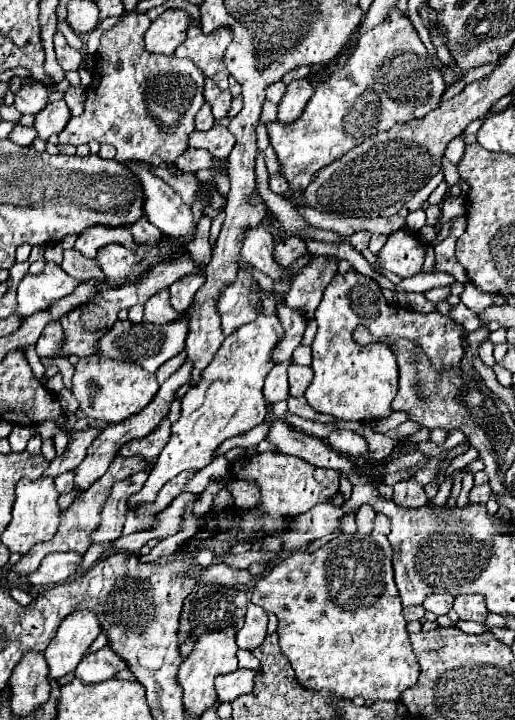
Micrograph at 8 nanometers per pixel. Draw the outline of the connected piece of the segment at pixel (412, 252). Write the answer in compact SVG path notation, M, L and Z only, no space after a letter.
M410 229L394 231L386 245L380 249L380 265L402 279L422 273L422 263L426 255L426 245L420 235Z

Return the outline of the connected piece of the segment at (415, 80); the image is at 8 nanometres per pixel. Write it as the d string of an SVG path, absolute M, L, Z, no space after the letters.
M392 9L382 25L376 25L374 29L360 33L344 67L336 69L326 81L320 81L316 85L316 91L308 101L304 113L294 123L284 125L274 121L266 125L272 149L280 163L280 173L286 177L290 191L302 193L310 185L310 179L314 179L322 167L330 165L332 161L348 153L354 145L360 145L366 137L374 137L380 131L394 127L396 123L422 119L426 113L440 105L444 89L446 83L442 79L442 73L430 65L428 51L420 41L416 29L412 27L410 19L406 19L400 11Z

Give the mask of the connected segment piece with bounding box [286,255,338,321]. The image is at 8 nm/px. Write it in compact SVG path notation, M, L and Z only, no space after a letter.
M314 257L306 269L302 269L298 275L294 275L290 293L286 295L286 305L290 309L298 309L304 313L308 321L314 319L314 311L322 299L322 293L326 285L332 281L334 273L338 269L336 257Z

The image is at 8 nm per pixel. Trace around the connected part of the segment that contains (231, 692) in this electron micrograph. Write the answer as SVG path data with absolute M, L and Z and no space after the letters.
M236 669L234 673L216 677L216 691L220 701L234 701L236 697L250 693L254 685L254 671Z

